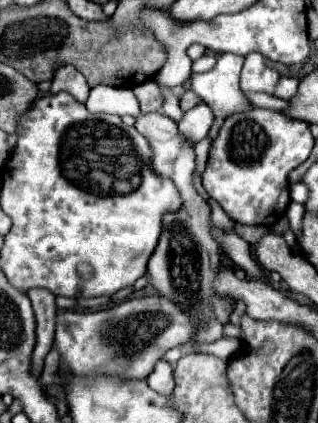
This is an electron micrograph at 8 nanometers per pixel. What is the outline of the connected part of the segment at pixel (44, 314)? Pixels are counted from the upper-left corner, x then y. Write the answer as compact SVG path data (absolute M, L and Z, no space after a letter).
M46 288L28 290L32 300L32 308L36 314L36 348L34 348L34 372L42 372L42 364L46 354L52 348L54 324L56 324L56 296Z

